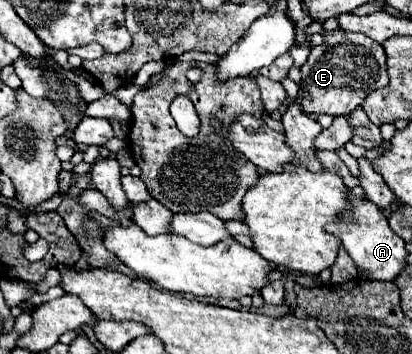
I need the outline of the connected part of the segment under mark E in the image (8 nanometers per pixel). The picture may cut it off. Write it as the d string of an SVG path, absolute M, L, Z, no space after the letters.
M343 28L323 32L323 44L313 46L307 62L301 66L303 90L307 98L301 102L305 114L351 114L363 104L363 100L383 86L387 86L385 50L381 44L365 34L347 32Z

